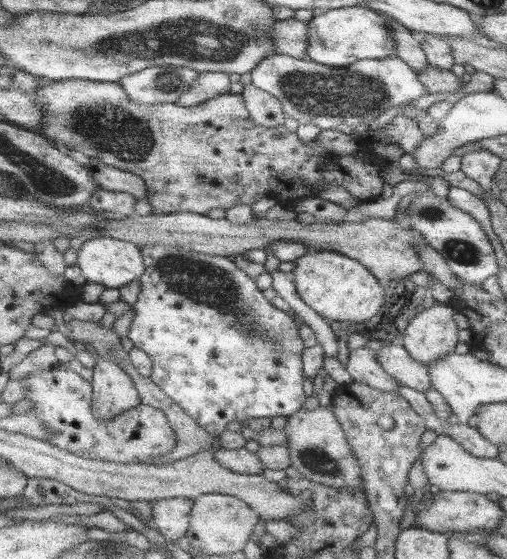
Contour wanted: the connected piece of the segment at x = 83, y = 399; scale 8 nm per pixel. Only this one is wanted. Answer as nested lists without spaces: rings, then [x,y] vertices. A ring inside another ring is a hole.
[[[58,364],[54,365],[52,369],[31,373],[25,379],[25,382],[29,385],[27,399],[31,399],[32,406],[30,409],[37,409],[37,415],[49,427],[51,432],[49,442],[57,445],[60,449],[77,453],[88,459],[150,464],[154,463],[151,459],[155,459],[159,455],[168,455],[178,446],[178,435],[175,428],[171,426],[171,420],[166,412],[159,407],[143,404],[117,415],[114,419],[97,418],[94,409],[94,383],[84,379],[80,373],[76,373],[72,369],[66,369],[64,365]]]

